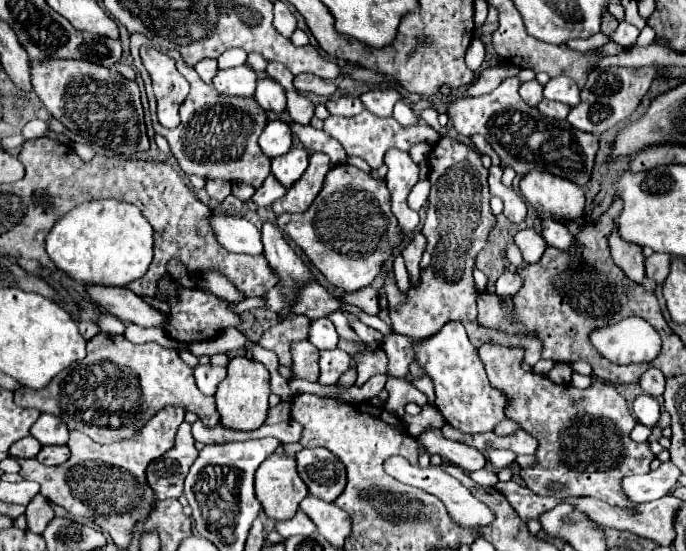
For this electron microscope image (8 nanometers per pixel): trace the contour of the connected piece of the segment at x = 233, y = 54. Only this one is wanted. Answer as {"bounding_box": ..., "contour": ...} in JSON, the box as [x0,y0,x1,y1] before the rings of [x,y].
{"bounding_box":[218,47,246,69],"contour":[[[232,47],[228,51],[224,51],[220,57],[218,57],[218,67],[226,69],[226,67],[238,67],[246,63],[246,51],[244,49],[238,49],[238,47]]]}

